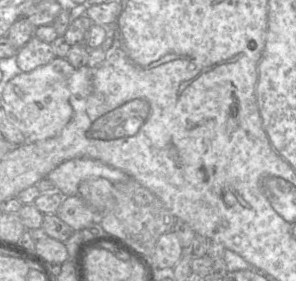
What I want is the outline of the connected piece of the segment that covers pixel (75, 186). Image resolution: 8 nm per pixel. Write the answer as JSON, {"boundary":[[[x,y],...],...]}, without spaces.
{"boundary":[[[86,158],[65,161],[46,177],[56,185],[63,197],[78,195],[79,184],[90,178],[104,178],[113,184],[132,179],[119,169]]]}

